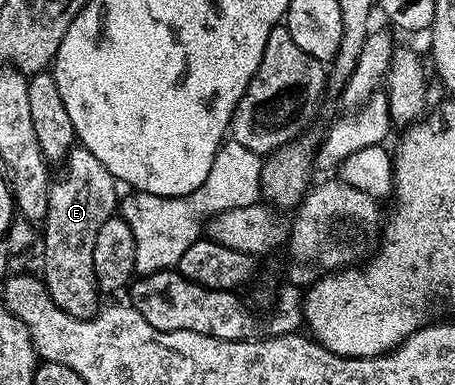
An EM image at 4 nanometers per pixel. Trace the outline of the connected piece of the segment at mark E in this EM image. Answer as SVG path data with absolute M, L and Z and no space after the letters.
M83 146L73 147L60 170L61 180L53 179L48 189L48 213L42 221L42 279L50 298L62 311L86 319L95 315L102 304L102 293L94 278L94 238L102 222L117 211L118 182L94 158L92 150Z

